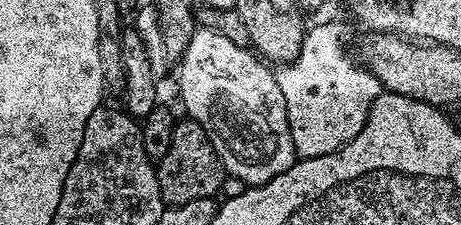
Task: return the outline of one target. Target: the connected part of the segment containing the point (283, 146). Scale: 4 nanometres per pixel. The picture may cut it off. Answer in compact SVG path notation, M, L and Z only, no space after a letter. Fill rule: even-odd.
M199 27L177 61L178 92L182 95L185 115L196 121L208 134L223 169L231 177L242 179L247 186L266 184L276 174L288 170L296 162L284 94L280 94L277 75L269 63L263 62L249 47L241 48L228 42L214 28Z

